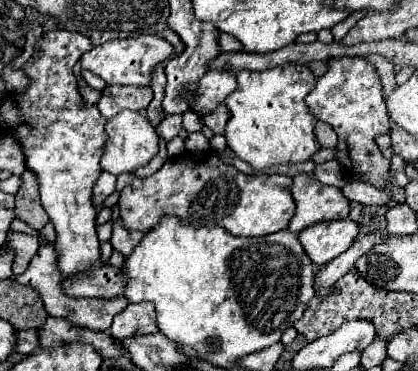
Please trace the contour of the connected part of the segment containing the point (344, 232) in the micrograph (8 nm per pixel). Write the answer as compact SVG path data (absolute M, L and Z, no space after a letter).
M344 218L306 226L304 230L298 232L298 238L310 260L318 266L324 266L342 252L346 252L352 246L356 234L358 234L358 224Z

